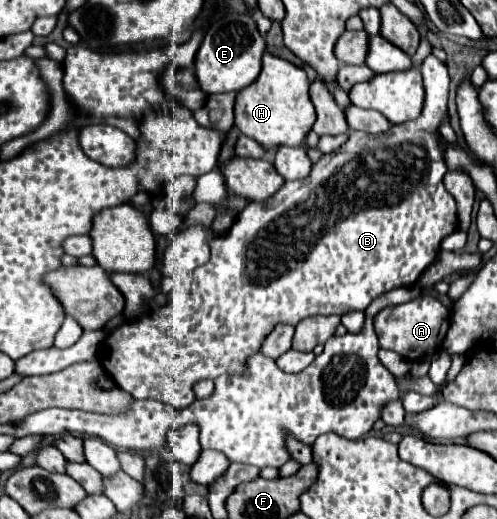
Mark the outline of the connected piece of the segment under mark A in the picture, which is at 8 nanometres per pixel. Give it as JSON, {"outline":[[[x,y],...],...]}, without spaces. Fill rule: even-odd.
{"outline":[[[419,295],[409,303],[385,307],[375,317],[375,333],[379,337],[381,349],[391,349],[411,361],[417,361],[423,355],[433,355],[437,349],[441,349],[447,331],[449,331],[449,309],[433,295]]]}

